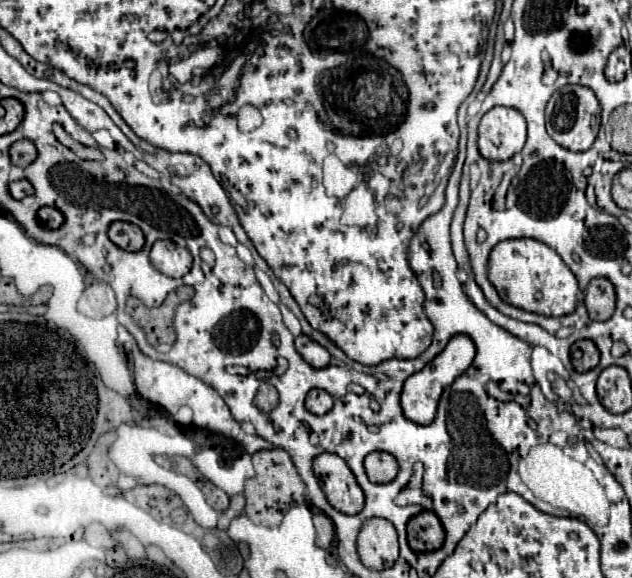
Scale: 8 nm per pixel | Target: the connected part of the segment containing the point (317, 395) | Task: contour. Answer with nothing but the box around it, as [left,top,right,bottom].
[305,390,333,414]

